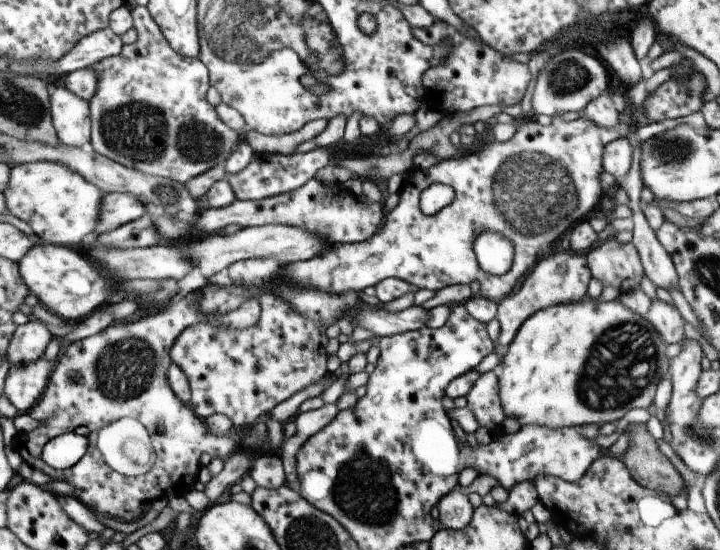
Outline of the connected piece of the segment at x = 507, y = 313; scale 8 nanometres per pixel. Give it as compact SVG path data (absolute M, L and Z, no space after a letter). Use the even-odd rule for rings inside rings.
M569 249L551 254L547 258L542 257L520 281L516 290L508 293L508 296L498 305L496 318L500 322L501 333L496 340L495 350L505 355L508 345L516 336L516 332L518 332L522 323L528 320L529 316L534 316L536 312L546 310L550 306L582 302L588 296L587 288L590 279L590 268L588 268L585 254L576 254Z

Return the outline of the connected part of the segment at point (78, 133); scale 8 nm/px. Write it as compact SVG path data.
M49 84L51 117L60 142L88 148L91 142L90 109L87 100L72 94L66 86Z

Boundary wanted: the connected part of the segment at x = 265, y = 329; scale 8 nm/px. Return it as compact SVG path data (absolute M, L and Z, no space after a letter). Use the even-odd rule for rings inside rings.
M227 270L217 272L208 279L208 286L198 296L200 298L198 310L206 314L208 319L182 331L170 348L172 362L178 364L184 376L188 378L191 390L188 405L194 414L203 420L216 413L223 414L226 418L230 418L234 429L247 428L247 425L252 424L258 416L270 412L275 406L300 392L302 388L312 386L328 372L326 346L329 338L326 335L326 326L312 322L310 318L304 318L300 312L294 312L292 304L288 304L282 298L260 294L258 302L260 302L261 313L254 326L246 330L220 328L220 325L229 325L223 322L223 316L228 312L234 312L248 297L248 292L241 285L233 283Z

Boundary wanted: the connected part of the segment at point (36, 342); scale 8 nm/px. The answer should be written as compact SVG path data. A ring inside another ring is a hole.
M29 321L16 327L5 355L10 366L24 366L42 358L48 342L52 339L46 325L43 321Z

